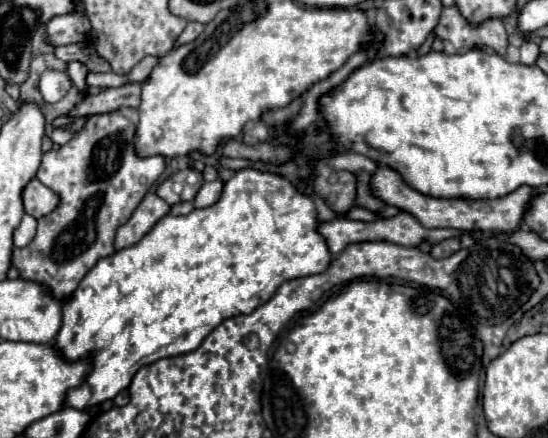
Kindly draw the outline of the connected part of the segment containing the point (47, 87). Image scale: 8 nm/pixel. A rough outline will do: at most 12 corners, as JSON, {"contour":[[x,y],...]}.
{"contour":[[61,71],[41,75],[41,95],[47,103],[59,101],[71,81]]}

